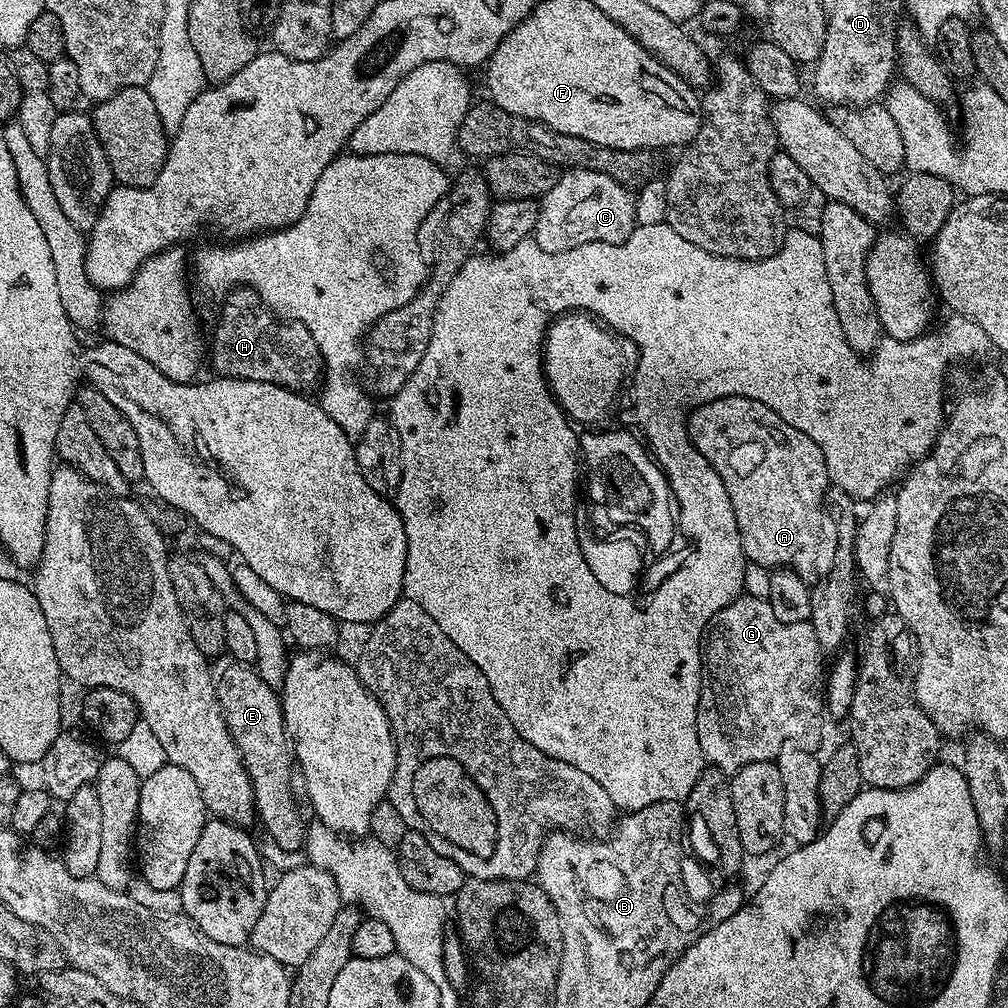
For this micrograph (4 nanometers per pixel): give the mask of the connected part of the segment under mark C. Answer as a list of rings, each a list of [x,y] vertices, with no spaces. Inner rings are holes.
[[[585,168],[565,171],[539,201],[540,213],[534,243],[547,252],[564,252],[567,248],[577,248],[583,244],[620,244],[630,238],[632,231],[638,227],[636,202],[633,189],[619,184],[606,174]]]

